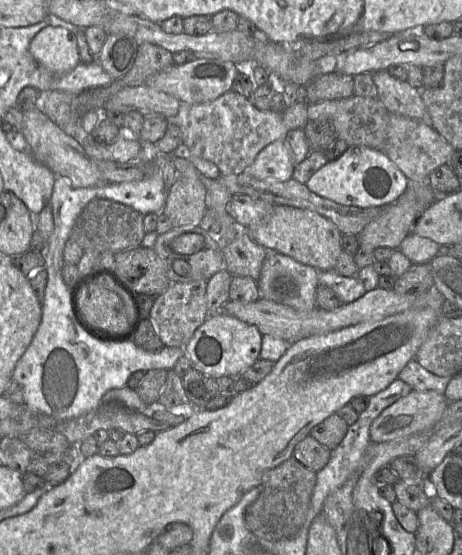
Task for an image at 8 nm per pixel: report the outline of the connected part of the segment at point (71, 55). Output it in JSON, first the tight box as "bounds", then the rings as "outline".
{"bounds":[31,21,81,75],"outline":[[[53,21],[31,40],[31,55],[53,75],[72,71],[81,62],[75,36],[77,29],[80,28]]]}

